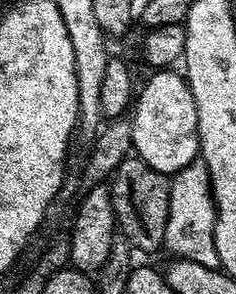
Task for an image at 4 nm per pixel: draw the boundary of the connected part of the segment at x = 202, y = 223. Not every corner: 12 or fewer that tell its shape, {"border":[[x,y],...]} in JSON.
{"border":[[202,161],[173,176],[165,250],[219,266]]}

